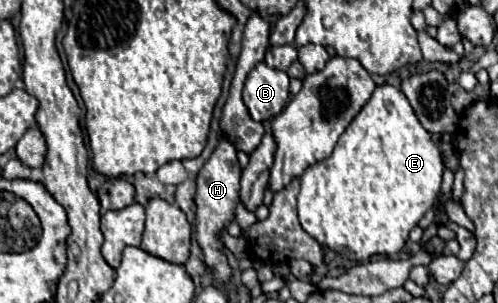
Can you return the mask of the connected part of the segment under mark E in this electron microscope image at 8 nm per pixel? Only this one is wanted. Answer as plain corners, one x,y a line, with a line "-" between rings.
377,85
333,153
301,175
299,223
321,245
349,259
399,253
409,231
431,209
441,189
441,173
441,149
419,123
407,97
393,85

